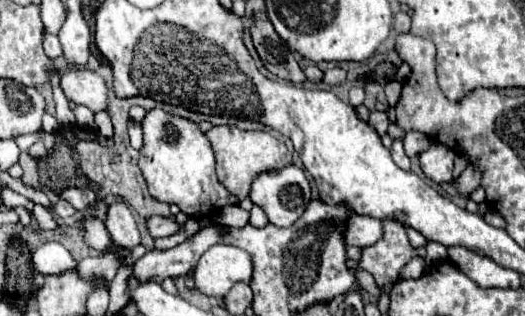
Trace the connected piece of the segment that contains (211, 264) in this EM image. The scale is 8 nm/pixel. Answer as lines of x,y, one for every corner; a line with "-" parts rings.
212,245
196,263
196,289
208,297
224,297
234,283
250,283
252,257
234,245

